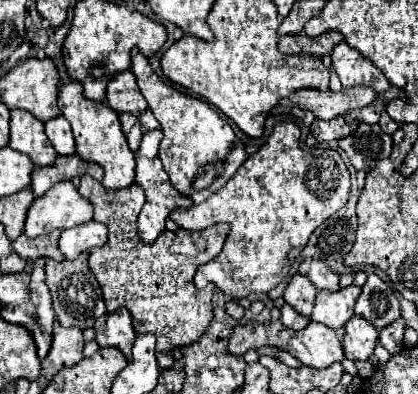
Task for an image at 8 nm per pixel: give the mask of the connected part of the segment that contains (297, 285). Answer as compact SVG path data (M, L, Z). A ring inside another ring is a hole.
M296 274L286 292L284 292L284 300L302 316L310 316L312 314L312 308L314 308L314 298L316 298L316 288L314 284L306 278L306 276L300 276Z

